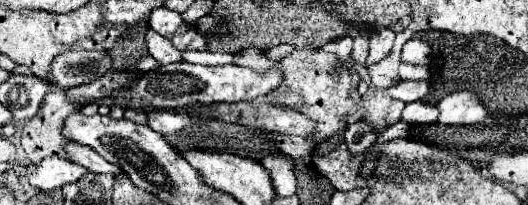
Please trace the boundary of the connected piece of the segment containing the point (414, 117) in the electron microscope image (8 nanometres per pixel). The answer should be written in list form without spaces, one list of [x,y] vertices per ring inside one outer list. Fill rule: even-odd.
[[[412,101],[402,111],[402,121],[406,123],[418,123],[418,125],[430,125],[436,123],[438,109],[424,101]]]

